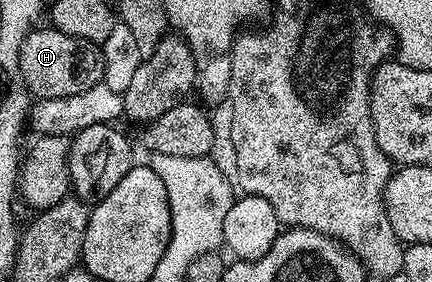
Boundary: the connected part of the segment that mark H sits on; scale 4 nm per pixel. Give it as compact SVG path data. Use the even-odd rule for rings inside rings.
M39 25L21 41L19 77L35 99L73 97L73 93L85 93L85 89L103 82L103 52L96 44L69 37L56 27Z

